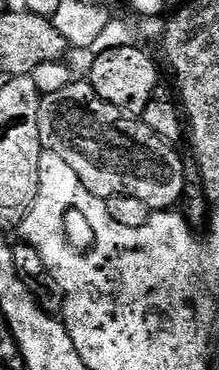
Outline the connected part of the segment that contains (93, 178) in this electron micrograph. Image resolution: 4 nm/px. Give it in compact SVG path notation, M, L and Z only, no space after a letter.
M71 81L59 89L59 93L42 95L39 137L42 148L59 153L59 157L63 157L63 161L75 169L75 177L79 177L79 181L83 181L85 188L95 197L104 200L113 196L135 197L147 204L152 212L172 210L184 198L186 160L177 156L170 144L159 141L159 137L155 137L155 133L151 133L151 129L147 129L140 118L130 117L115 109L115 105L100 99L87 81Z

